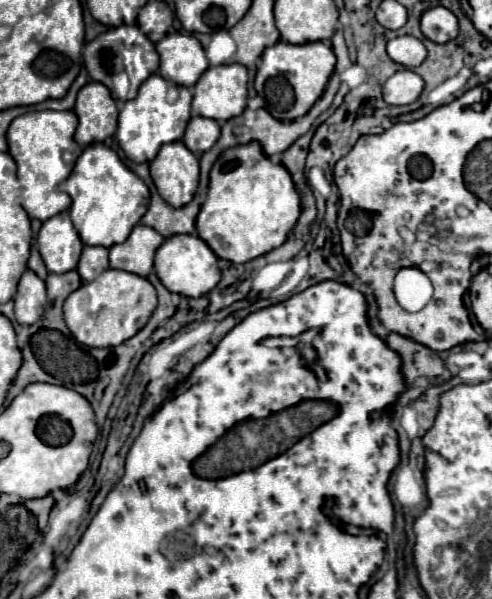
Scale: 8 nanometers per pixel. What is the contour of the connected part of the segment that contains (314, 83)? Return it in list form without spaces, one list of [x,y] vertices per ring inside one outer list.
[[[280,40],[268,50],[264,50],[256,72],[254,88],[264,98],[266,102],[264,108],[276,120],[288,122],[304,116],[314,106],[314,102],[322,96],[334,72],[334,64],[336,64],[336,56],[328,42],[310,42],[310,44],[296,46]]]

